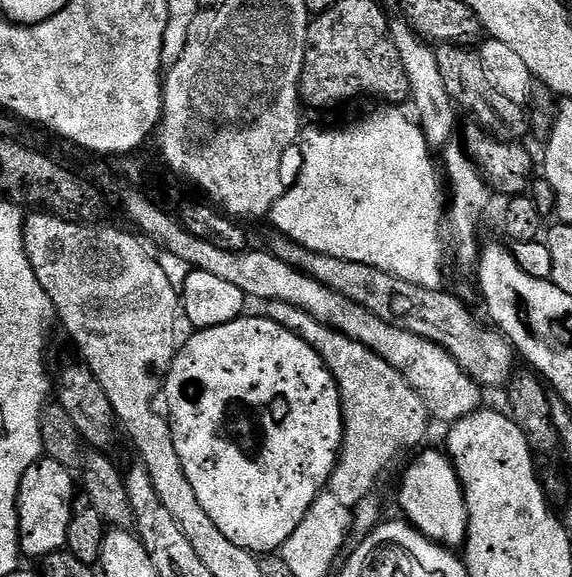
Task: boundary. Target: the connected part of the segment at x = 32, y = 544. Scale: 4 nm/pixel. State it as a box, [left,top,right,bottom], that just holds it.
[18,458,76,561]

